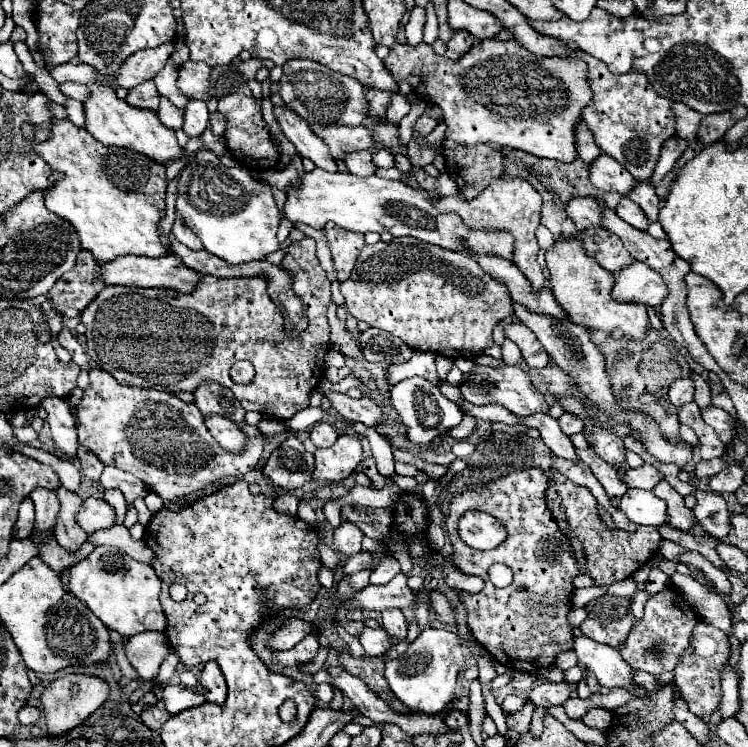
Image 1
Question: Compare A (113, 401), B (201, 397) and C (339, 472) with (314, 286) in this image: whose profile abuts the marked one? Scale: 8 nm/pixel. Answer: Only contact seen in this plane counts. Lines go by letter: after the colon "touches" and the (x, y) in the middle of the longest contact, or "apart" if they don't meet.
A: touches (135, 385)
B: touches (226, 387)
C: apart

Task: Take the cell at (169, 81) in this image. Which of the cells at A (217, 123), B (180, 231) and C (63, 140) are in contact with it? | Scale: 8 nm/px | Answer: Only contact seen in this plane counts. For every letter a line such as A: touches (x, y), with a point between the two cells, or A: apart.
A: apart
B: apart
C: apart

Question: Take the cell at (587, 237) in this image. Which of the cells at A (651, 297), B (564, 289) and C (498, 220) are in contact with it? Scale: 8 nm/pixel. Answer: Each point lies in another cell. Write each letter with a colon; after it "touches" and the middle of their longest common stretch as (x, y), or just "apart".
A: touches (624, 267)
B: touches (592, 256)
C: apart

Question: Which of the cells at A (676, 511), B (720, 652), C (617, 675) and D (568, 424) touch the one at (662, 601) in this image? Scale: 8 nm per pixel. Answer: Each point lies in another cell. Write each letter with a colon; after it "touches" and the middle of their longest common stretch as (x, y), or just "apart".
A: apart
B: touches (686, 646)
C: touches (624, 660)
D: apart

